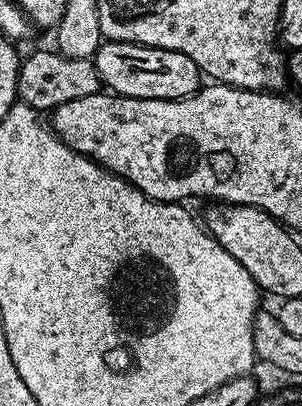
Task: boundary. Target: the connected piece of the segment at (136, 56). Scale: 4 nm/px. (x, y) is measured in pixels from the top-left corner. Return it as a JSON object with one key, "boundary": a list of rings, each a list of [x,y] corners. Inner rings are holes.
{"boundary":[[[106,41],[92,58],[99,80],[105,86],[107,83],[110,86],[107,88],[115,95],[137,99],[183,99],[199,90],[204,79],[192,57],[184,57],[184,53],[172,49]]]}

